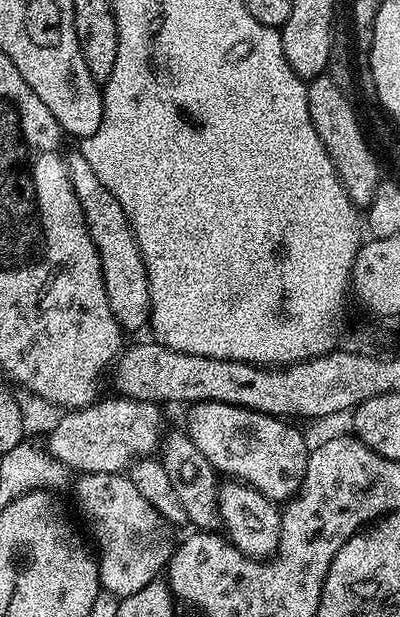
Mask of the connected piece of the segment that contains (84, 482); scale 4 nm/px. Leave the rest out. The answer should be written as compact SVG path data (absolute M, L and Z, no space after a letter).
M86 472L78 475L76 480L77 508L97 543L96 562L102 589L118 598L136 594L168 569L175 547L174 529L162 518L159 510L155 510L155 506L151 506L151 502L147 502L139 490L135 490L135 482L128 475L119 472Z

